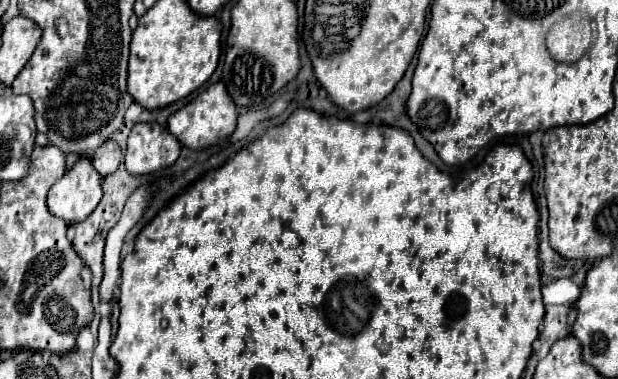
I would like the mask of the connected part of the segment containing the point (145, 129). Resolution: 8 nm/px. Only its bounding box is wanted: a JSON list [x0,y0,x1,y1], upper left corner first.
[125,123,181,175]

